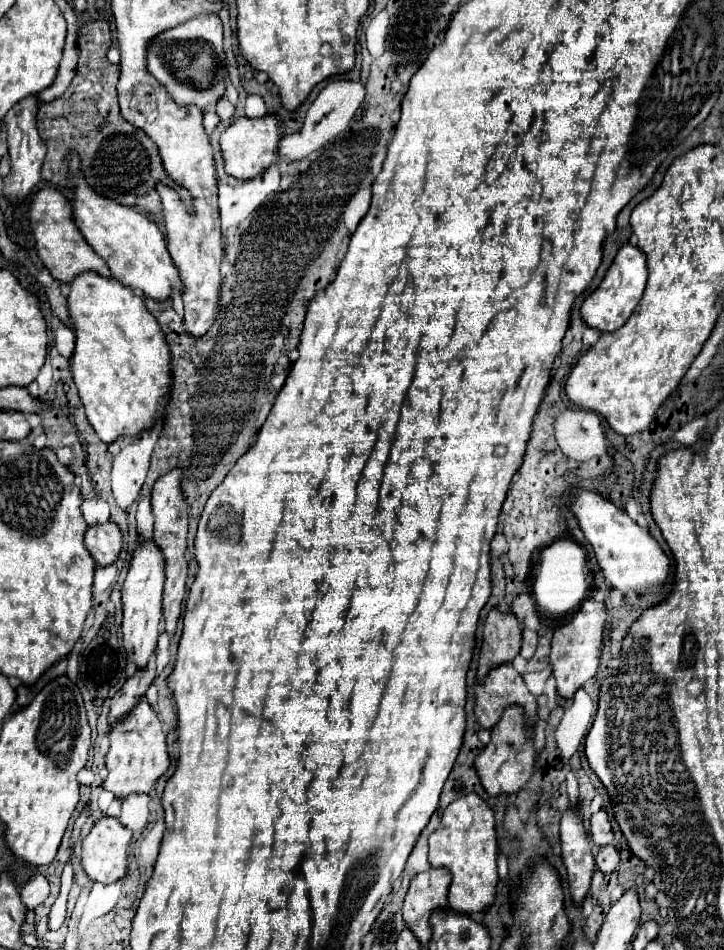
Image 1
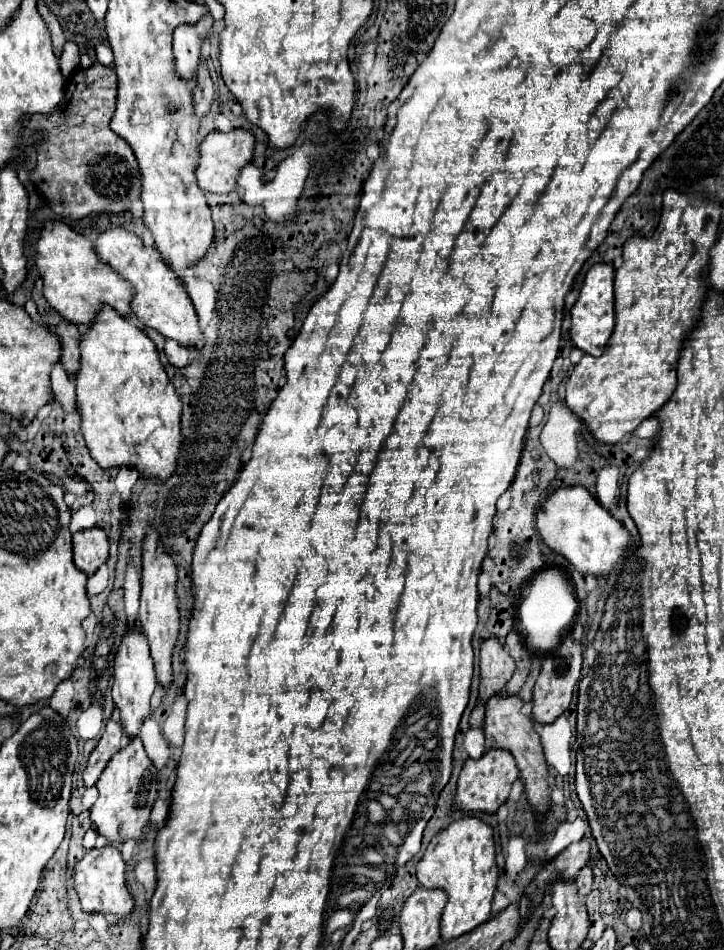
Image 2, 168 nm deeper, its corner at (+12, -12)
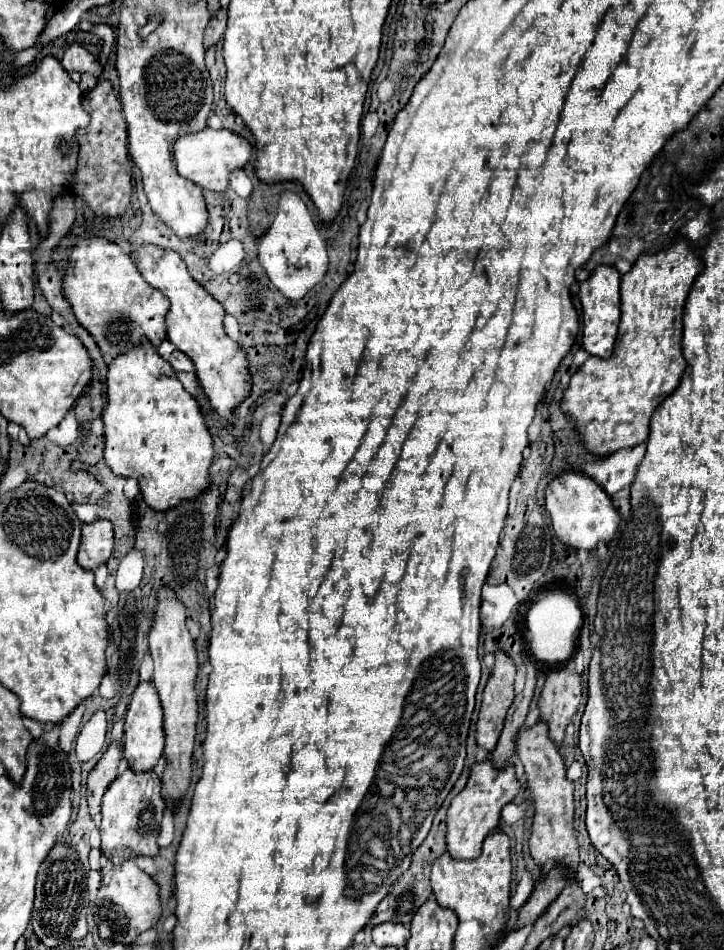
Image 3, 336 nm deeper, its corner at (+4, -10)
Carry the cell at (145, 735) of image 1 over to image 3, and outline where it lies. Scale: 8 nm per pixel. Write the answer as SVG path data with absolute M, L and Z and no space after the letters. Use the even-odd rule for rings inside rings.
M127 769L111 787L107 787L101 801L101 851L105 857L119 865L137 855L157 855L157 831L163 819L165 799L161 795L161 777L153 771L135 773Z

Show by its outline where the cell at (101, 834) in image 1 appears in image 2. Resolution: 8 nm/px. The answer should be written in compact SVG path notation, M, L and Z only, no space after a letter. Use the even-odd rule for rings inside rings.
M115 847L91 849L73 869L73 887L81 899L81 907L85 913L103 913L115 915L117 919L129 919L135 909L135 899L127 891L125 885L125 861Z

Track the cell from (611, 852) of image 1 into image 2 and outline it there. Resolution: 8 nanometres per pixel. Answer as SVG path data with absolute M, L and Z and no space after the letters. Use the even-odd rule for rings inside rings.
M587 865L587 867L583 867L583 869L579 871L579 875L575 877L575 885L577 885L579 897L589 895L591 885L593 885L593 871L591 871L591 867L589 867L589 865Z

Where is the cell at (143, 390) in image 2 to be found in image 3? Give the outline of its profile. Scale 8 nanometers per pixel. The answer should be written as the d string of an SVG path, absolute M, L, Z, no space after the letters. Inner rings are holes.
M143 339L139 347L131 347L107 365L107 405L101 419L105 425L105 463L113 473L137 479L151 509L167 511L209 487L211 433L197 401L185 391L169 361L151 347L151 341Z

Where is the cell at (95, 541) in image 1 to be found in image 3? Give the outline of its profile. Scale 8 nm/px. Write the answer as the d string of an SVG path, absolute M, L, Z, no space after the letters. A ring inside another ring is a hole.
M105 519L83 525L77 563L83 569L97 569L113 553L113 525Z

